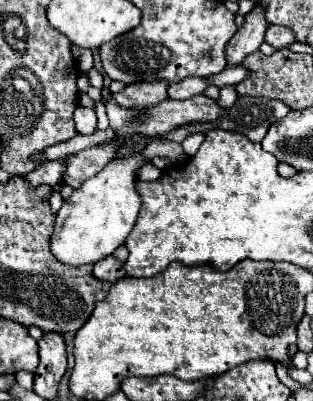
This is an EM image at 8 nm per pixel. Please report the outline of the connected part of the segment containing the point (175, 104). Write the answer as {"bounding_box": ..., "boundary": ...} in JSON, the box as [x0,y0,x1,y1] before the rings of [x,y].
{"bounding_box":[101,95,225,137],"boundary":[[[195,95],[191,99],[185,101],[173,101],[173,99],[165,99],[163,103],[157,103],[149,109],[125,109],[119,107],[113,97],[109,99],[101,99],[105,109],[107,109],[107,117],[111,121],[111,129],[119,135],[119,137],[131,137],[131,135],[167,135],[169,131],[173,131],[175,127],[187,125],[191,121],[215,121],[217,117],[221,117],[225,113],[225,109],[221,109],[217,105],[217,101],[205,97],[205,95]]]}

